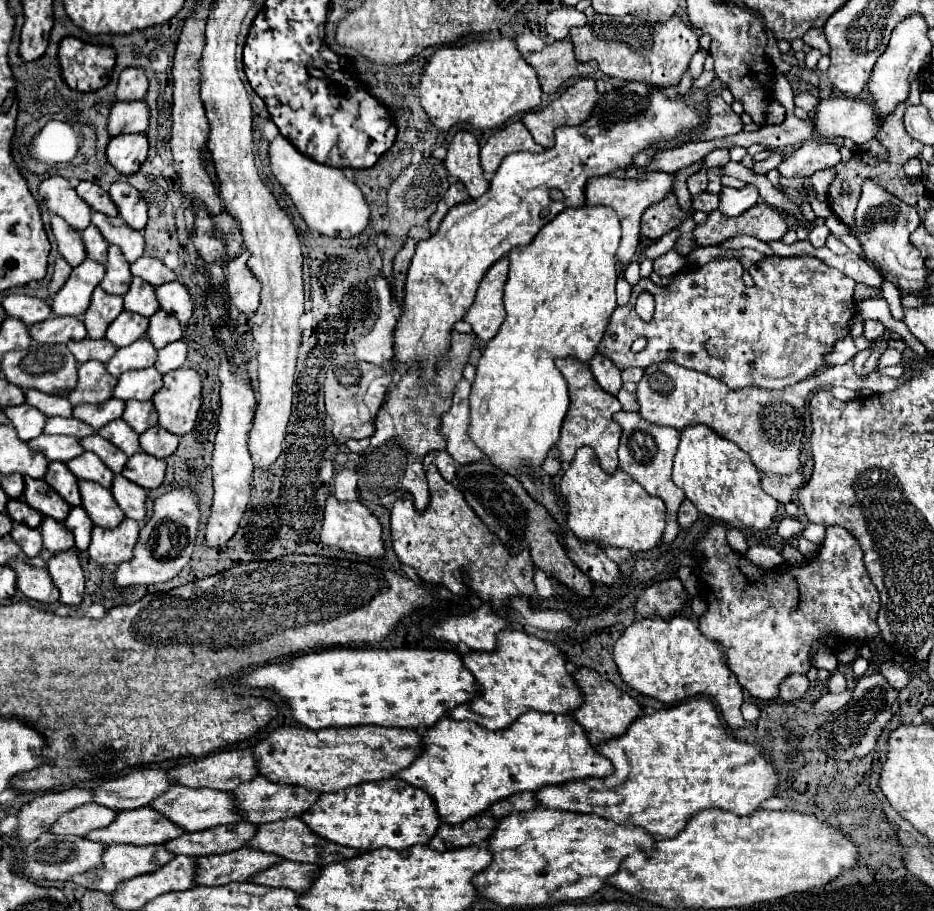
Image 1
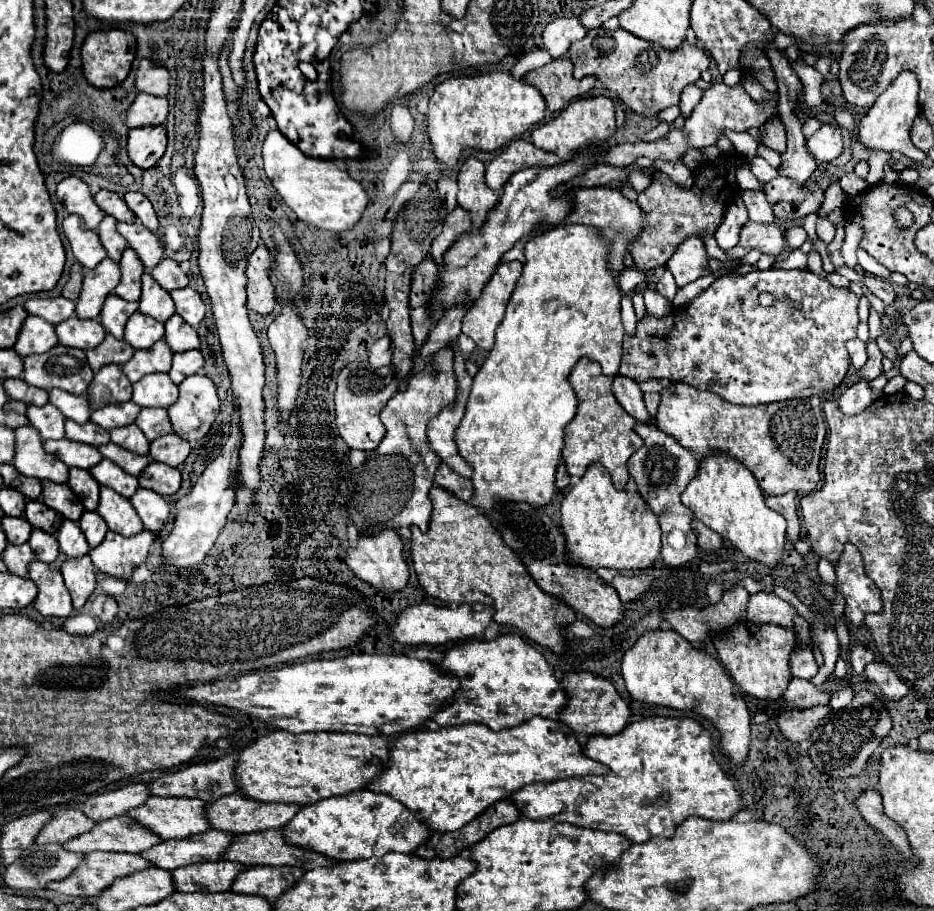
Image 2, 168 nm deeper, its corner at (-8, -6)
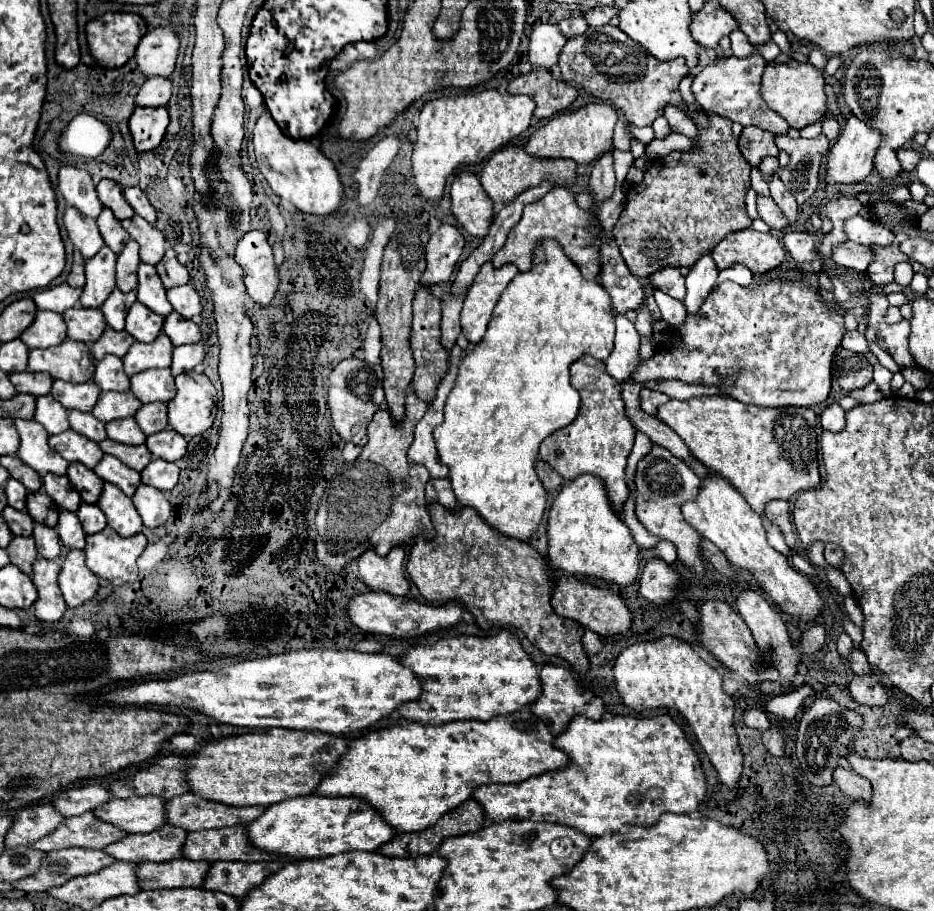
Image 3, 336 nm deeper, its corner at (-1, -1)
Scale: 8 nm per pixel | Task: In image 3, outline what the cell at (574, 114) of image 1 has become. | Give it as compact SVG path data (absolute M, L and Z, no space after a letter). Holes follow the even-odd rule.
M590 102L578 110L558 112L530 136L524 150L540 158L572 158L578 164L590 164L612 148L612 130L616 118L616 110L604 102Z

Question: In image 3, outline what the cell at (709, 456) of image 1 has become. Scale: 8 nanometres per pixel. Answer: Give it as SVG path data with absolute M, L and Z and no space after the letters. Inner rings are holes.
M710 472L702 480L698 496L682 506L682 514L688 520L688 524L694 526L698 534L714 542L734 566L750 570L756 582L762 586L762 590L772 598L772 602L784 614L806 622L814 620L820 614L822 600L814 590L814 586L810 584L810 580L798 570L794 570L788 564L786 556L782 556L778 550L774 550L768 544L762 516L752 510L752 506L740 496L738 490L732 488L732 484L724 476Z

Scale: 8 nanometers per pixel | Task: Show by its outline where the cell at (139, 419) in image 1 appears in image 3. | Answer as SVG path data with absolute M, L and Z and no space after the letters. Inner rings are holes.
M150 402L150 404L142 404L142 408L136 412L134 420L138 422L138 426L142 428L142 432L146 436L160 432L168 426L166 420L166 404L164 402Z

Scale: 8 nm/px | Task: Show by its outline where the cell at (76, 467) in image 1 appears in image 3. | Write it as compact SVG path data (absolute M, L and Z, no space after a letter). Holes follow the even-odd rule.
M104 454L104 458L94 466L94 472L114 486L118 486L126 496L132 496L134 490L140 486L140 474L128 466L124 466L118 458Z

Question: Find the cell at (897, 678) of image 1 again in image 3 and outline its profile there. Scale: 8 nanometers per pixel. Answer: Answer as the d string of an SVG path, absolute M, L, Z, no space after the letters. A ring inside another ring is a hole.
M874 672L854 674L852 682L848 684L848 690L856 702L866 704L866 706L882 706L888 702L888 694L884 686L880 684L878 674Z

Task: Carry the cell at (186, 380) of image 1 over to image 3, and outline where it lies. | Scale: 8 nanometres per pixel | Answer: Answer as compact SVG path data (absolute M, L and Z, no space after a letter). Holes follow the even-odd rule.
M204 374L176 376L176 396L168 402L168 424L182 436L206 432L214 422L216 388Z

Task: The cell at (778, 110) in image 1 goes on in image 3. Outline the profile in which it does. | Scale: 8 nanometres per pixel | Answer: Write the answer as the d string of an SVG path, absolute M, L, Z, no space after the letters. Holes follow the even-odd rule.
M748 126L740 134L740 152L752 166L758 166L764 156L776 156L778 148L774 144L772 132Z

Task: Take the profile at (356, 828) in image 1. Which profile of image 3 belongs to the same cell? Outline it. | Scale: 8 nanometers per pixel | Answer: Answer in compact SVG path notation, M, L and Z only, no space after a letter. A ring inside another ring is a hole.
M302 796L302 798L292 798L284 800L278 804L272 804L266 808L266 812L256 818L252 824L248 824L248 836L256 846L268 852L276 852L280 856L288 858L324 858L340 852L350 852L350 850L366 850L366 852L376 852L382 844L390 842L398 830L394 830L376 808L372 808L368 802L354 798L354 796Z

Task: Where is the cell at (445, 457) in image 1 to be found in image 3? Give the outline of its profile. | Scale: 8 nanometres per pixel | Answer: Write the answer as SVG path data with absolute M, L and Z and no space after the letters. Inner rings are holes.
M436 478L436 480L428 480L426 484L426 500L432 502L440 502L442 506L454 510L458 508L458 500L454 496L454 490L450 486L448 478Z

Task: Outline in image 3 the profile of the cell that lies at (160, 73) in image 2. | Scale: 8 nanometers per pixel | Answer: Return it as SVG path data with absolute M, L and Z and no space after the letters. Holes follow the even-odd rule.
M156 28L142 36L134 58L138 64L138 72L142 76L168 78L174 70L176 54L178 54L178 38L174 30Z

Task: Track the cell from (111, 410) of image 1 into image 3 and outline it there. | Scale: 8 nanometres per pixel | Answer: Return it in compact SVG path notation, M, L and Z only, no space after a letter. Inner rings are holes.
M108 392L108 394L100 394L92 414L100 420L100 422L112 422L118 418L130 418L136 414L136 410L142 406L142 402L132 394L132 392Z

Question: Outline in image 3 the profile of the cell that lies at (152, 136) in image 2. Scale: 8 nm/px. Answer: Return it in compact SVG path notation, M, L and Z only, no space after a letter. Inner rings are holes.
M136 108L128 126L134 138L136 152L150 152L164 138L164 132L168 126L168 110L166 108L158 108L158 110Z

